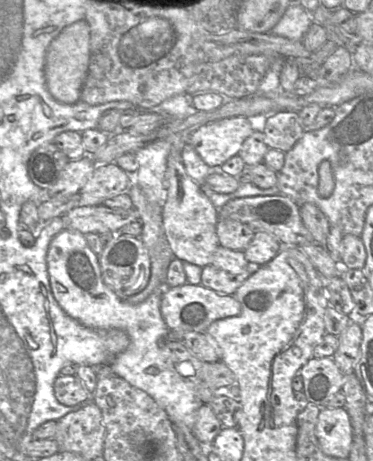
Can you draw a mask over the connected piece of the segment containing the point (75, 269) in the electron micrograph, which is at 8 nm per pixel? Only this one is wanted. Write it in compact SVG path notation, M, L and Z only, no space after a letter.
M69 228L61 230L52 239L48 248L46 261L53 296L69 317L90 329L119 329L129 336L129 347L110 363L114 375L148 393L163 408L173 424L186 426L192 430L197 411L203 405L203 402L196 395L190 382L174 369L174 364L171 361L171 352L164 345L168 331L170 331L161 314L162 296L170 288L167 282L162 283L141 303L131 304L121 299L103 282L99 258L89 247L85 236L81 232Z

